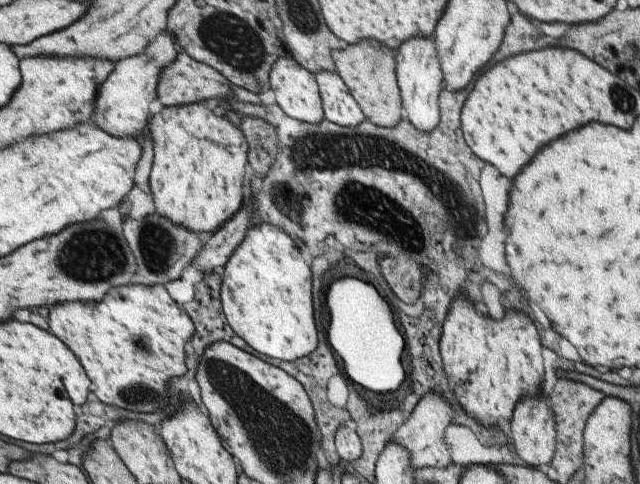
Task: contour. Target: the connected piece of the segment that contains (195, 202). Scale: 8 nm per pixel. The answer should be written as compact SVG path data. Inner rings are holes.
M210 104L164 107L163 112L150 117L149 131L154 142L154 165L150 182L153 190L155 212L170 218L180 226L200 233L215 233L230 221L241 206L241 182L247 162L247 142L241 130L227 118L219 116L217 108Z

